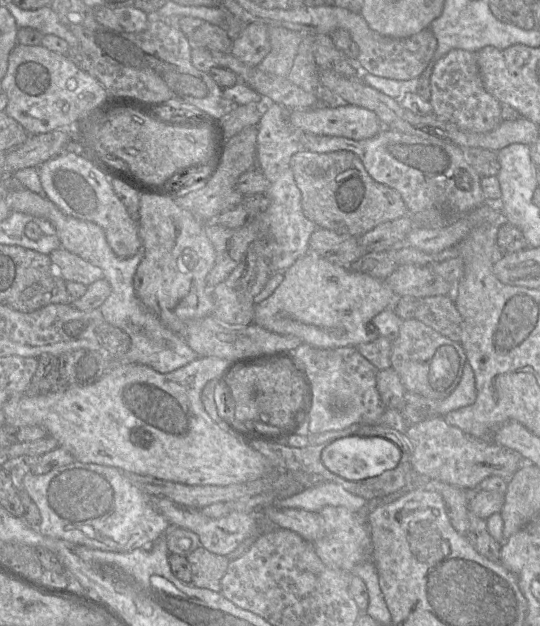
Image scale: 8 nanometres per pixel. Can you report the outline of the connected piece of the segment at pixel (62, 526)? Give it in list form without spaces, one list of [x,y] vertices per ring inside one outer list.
[[[74,461],[45,474],[26,475],[22,488],[39,509],[42,535],[92,549],[131,552],[151,544],[171,526],[155,510],[152,498],[114,467]]]

